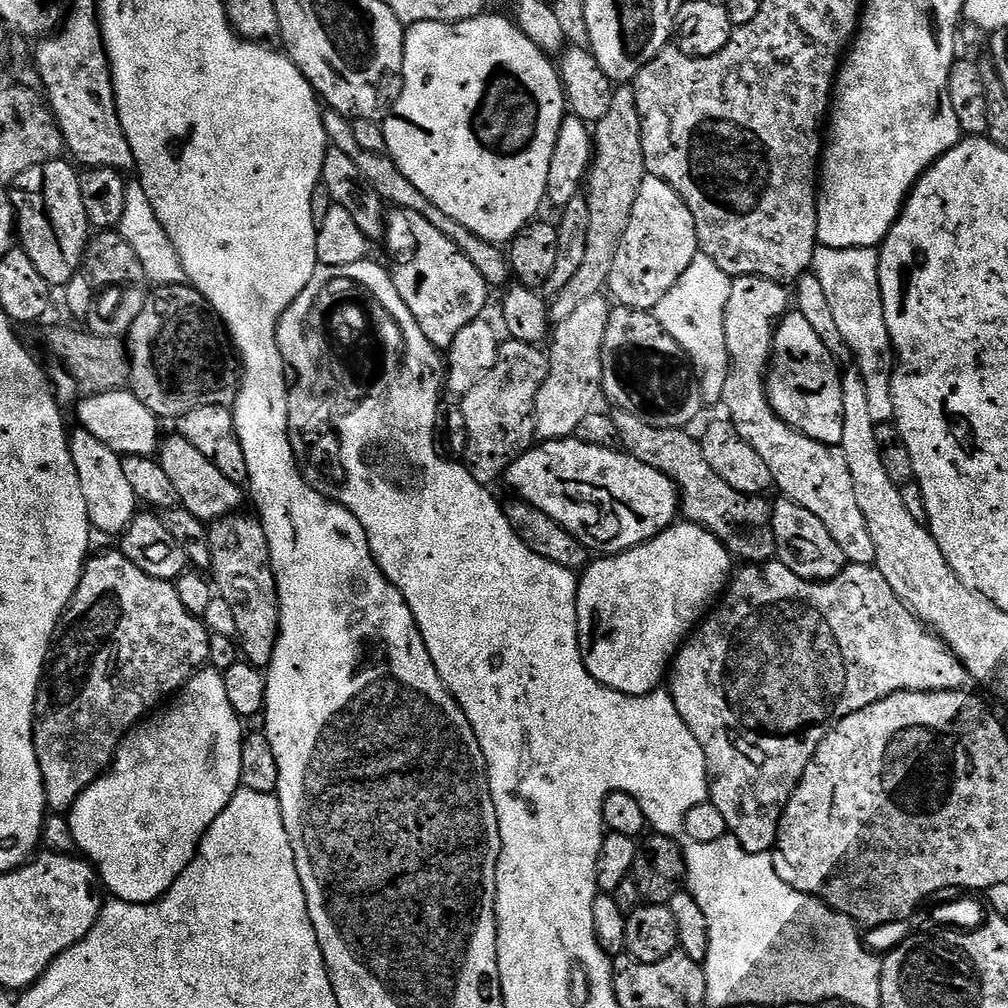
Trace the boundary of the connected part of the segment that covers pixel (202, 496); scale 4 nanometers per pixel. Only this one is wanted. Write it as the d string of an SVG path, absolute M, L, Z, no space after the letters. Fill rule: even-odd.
M165 435L160 442L158 459L162 470L166 470L166 475L170 477L170 482L174 482L179 507L190 510L194 518L211 522L241 511L240 503L246 500L245 489L230 482L230 478L226 478L226 474L222 474L222 470L218 470L210 458L206 458L206 454L199 453L190 442L186 442L184 436Z

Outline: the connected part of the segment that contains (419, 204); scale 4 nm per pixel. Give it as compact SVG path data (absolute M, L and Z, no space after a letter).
M348 126L336 129L333 127L330 132L330 140L338 150L342 150L354 160L354 165L360 171L361 178L380 195L385 205L414 210L418 214L422 214L422 218L426 218L434 226L438 226L438 230L442 230L442 234L446 234L446 238L450 238L450 242L454 242L454 246L458 246L458 250L462 250L462 254L466 254L466 258L470 258L470 262L474 262L474 270L478 270L478 274L482 274L482 278L489 286L493 289L500 287L503 289L513 279L512 267L508 265L505 249L501 245L491 244L470 234L470 230L466 230L466 226L458 226L458 222L454 222L454 218L446 218L446 214L442 214L442 210L438 210L438 206L434 206L434 202L430 202L426 198L426 194L422 194L422 190L414 190L414 182L410 182L406 178L406 174L402 174L402 170L398 170L398 166L392 161L391 156L370 153L358 146L352 129Z

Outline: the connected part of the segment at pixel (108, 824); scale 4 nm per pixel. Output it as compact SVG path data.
M205 666L175 693L167 707L141 720L124 736L111 769L76 799L67 813L72 837L77 849L94 865L103 887L108 887L115 899L152 904L165 896L186 866L190 866L210 826L242 787L242 742L246 728L240 724L241 717L230 706L230 698L226 698L223 675Z

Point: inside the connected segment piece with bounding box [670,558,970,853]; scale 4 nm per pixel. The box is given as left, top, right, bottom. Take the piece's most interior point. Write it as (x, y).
(779, 661)

